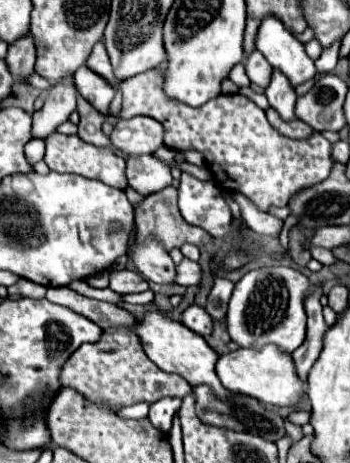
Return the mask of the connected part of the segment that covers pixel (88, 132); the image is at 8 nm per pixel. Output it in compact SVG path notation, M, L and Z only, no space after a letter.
M78 95L78 113L80 116L78 137L86 143L92 143L92 145L110 147L110 139L102 133L102 123L106 121L106 117L98 115L80 95Z

